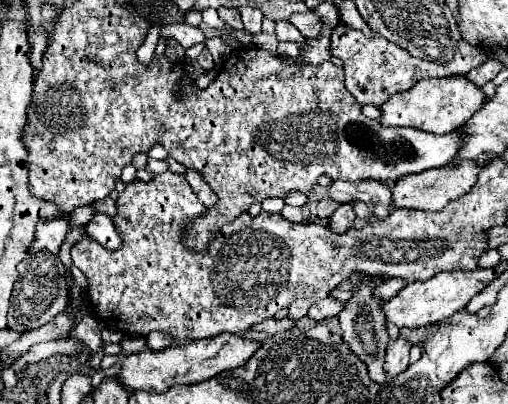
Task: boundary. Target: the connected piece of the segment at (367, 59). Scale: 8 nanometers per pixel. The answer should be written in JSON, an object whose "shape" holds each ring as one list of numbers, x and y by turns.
{"shape":[[339,25,333,31,333,35,331,35,331,53,343,61,345,87,357,99,357,103,361,103,361,105,371,103,371,105,377,105,377,107,381,103,385,103,391,95,407,91,409,87,413,87,421,79,465,75,467,71,471,71,471,69,475,69,475,67,479,67,487,61,487,53,481,47,473,47,473,45,461,41,457,45,454,58,447,61,445,65,437,65,437,63,423,61,423,59,417,59,417,57,409,55,405,49,397,47,395,43,391,43,383,37,367,39,361,31,351,29,347,25]]}

